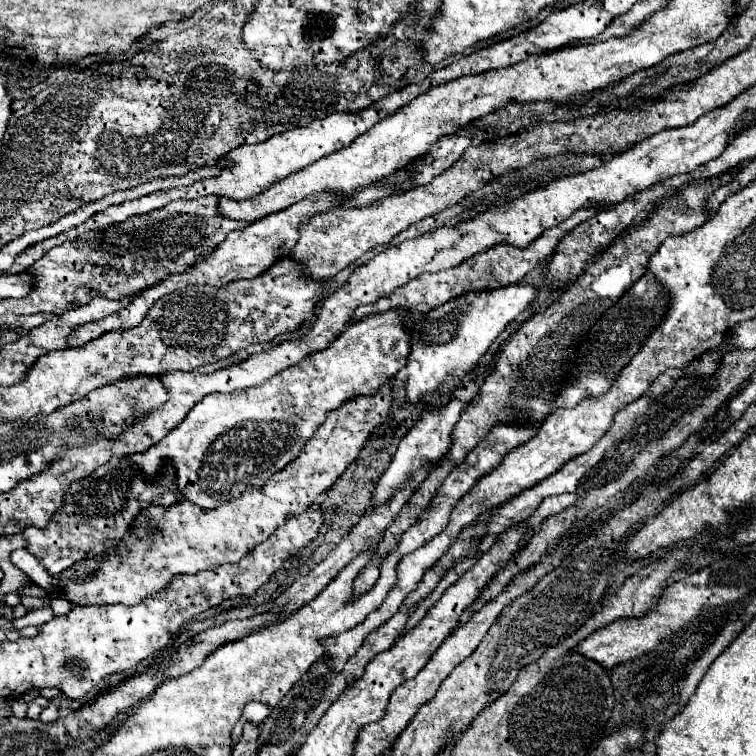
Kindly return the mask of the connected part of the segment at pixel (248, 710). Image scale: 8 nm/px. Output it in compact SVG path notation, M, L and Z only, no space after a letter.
M248 702L246 704L246 708L244 708L244 714L242 714L242 718L240 718L240 722L238 722L238 726L234 728L234 744L238 742L238 738L240 738L240 732L242 732L242 726L246 724L246 722L262 722L264 718L268 718L268 714L270 714L270 706L266 706L266 704L260 704L260 702Z

